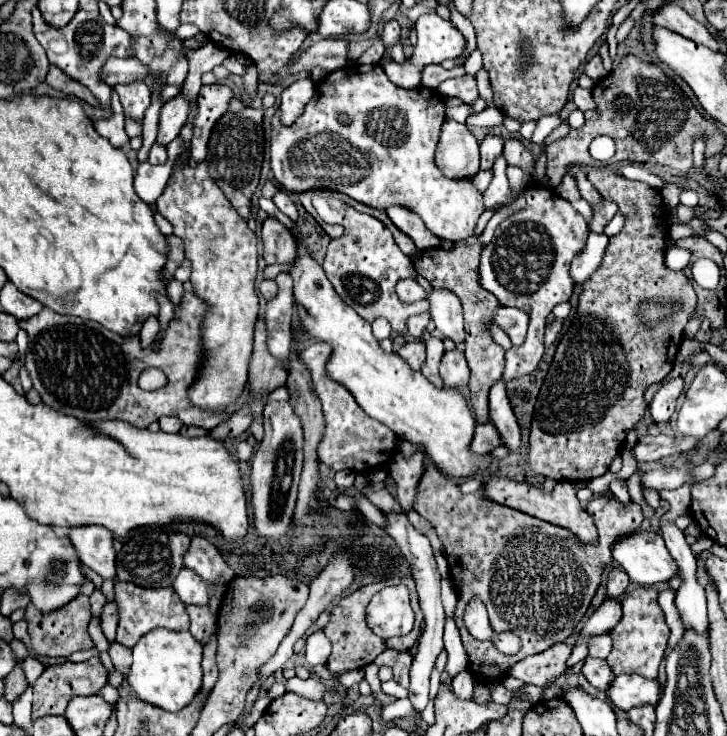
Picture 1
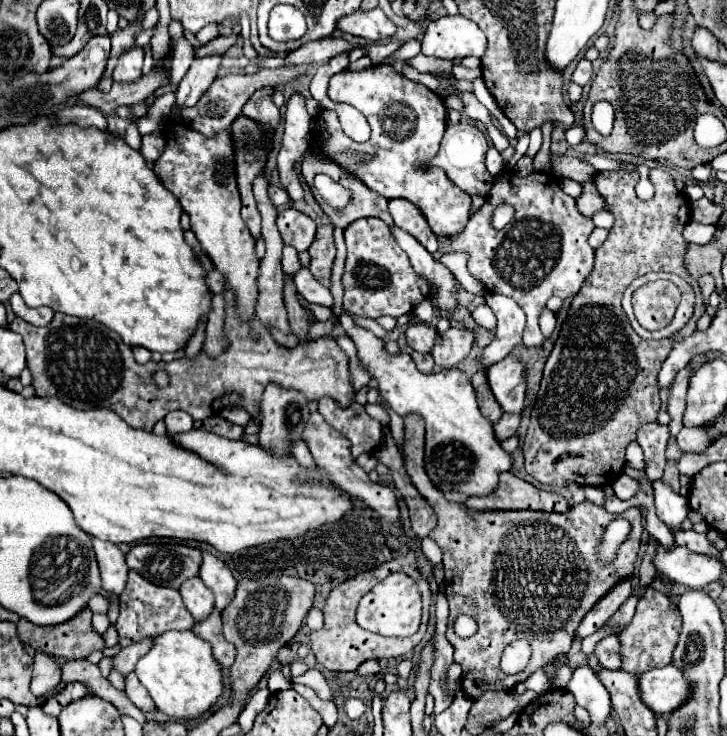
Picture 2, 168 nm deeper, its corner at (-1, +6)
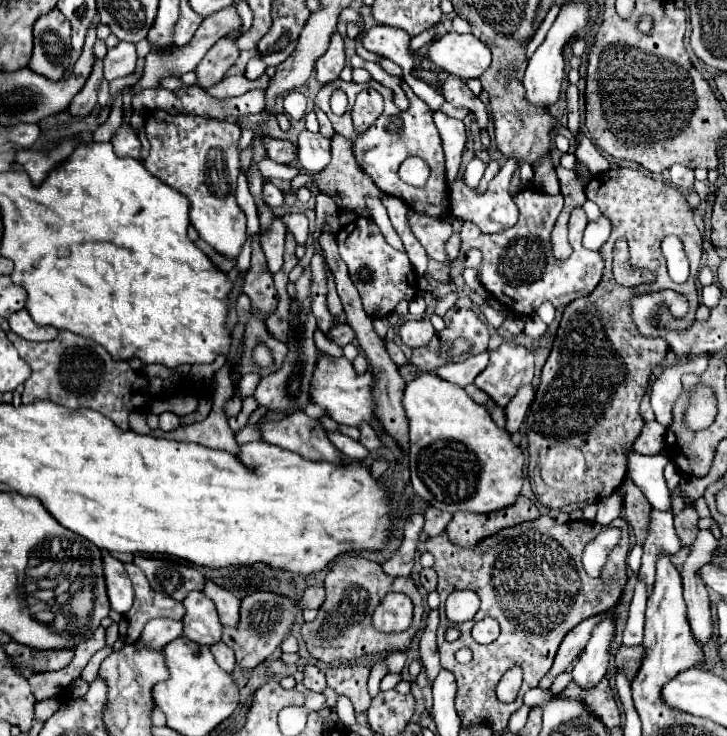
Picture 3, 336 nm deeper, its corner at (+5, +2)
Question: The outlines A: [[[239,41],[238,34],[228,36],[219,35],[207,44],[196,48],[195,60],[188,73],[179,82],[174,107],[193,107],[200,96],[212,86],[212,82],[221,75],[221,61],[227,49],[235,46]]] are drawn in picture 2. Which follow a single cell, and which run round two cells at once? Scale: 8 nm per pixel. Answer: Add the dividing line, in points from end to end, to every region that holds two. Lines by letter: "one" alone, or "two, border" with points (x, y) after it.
A: two, border (222, 54), (209, 52), (195, 59)

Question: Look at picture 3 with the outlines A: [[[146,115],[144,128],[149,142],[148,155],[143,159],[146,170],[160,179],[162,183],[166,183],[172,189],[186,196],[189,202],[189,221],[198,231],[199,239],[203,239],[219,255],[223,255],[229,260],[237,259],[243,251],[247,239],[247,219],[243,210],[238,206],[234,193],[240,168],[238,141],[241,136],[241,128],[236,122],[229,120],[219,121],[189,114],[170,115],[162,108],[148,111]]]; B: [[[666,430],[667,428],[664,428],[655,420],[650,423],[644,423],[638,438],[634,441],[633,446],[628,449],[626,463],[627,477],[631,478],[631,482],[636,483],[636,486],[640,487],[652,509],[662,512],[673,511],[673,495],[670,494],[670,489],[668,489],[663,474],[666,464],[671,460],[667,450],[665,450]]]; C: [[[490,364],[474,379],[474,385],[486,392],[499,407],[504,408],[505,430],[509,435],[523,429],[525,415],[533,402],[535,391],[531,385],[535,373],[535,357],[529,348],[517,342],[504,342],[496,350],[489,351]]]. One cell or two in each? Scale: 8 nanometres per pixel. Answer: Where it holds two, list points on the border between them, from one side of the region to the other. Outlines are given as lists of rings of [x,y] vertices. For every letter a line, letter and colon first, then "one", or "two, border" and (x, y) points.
A: one
B: two, border (632, 447), (640, 454), (654, 454), (662, 449), (664, 450)
C: two, border (530, 384), (525, 384), (505, 405), (505, 408)

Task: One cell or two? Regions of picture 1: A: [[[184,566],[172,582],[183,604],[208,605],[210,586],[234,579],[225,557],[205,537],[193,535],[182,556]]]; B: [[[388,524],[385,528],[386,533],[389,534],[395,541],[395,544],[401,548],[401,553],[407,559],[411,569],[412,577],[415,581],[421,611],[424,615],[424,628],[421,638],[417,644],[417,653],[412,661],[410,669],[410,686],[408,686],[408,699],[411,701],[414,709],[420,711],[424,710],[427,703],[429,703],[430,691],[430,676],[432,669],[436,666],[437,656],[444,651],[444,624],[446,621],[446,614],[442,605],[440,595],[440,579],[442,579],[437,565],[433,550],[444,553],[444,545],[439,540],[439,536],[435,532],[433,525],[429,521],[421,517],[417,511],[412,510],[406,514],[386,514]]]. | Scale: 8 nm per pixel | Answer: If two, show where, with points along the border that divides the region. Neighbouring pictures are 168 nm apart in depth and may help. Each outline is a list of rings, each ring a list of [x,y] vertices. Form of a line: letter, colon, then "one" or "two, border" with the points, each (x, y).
A: two, border (183, 566), (194, 570), (210, 585)
B: two, border (406, 513), (408, 521), (428, 539), (432, 550)

